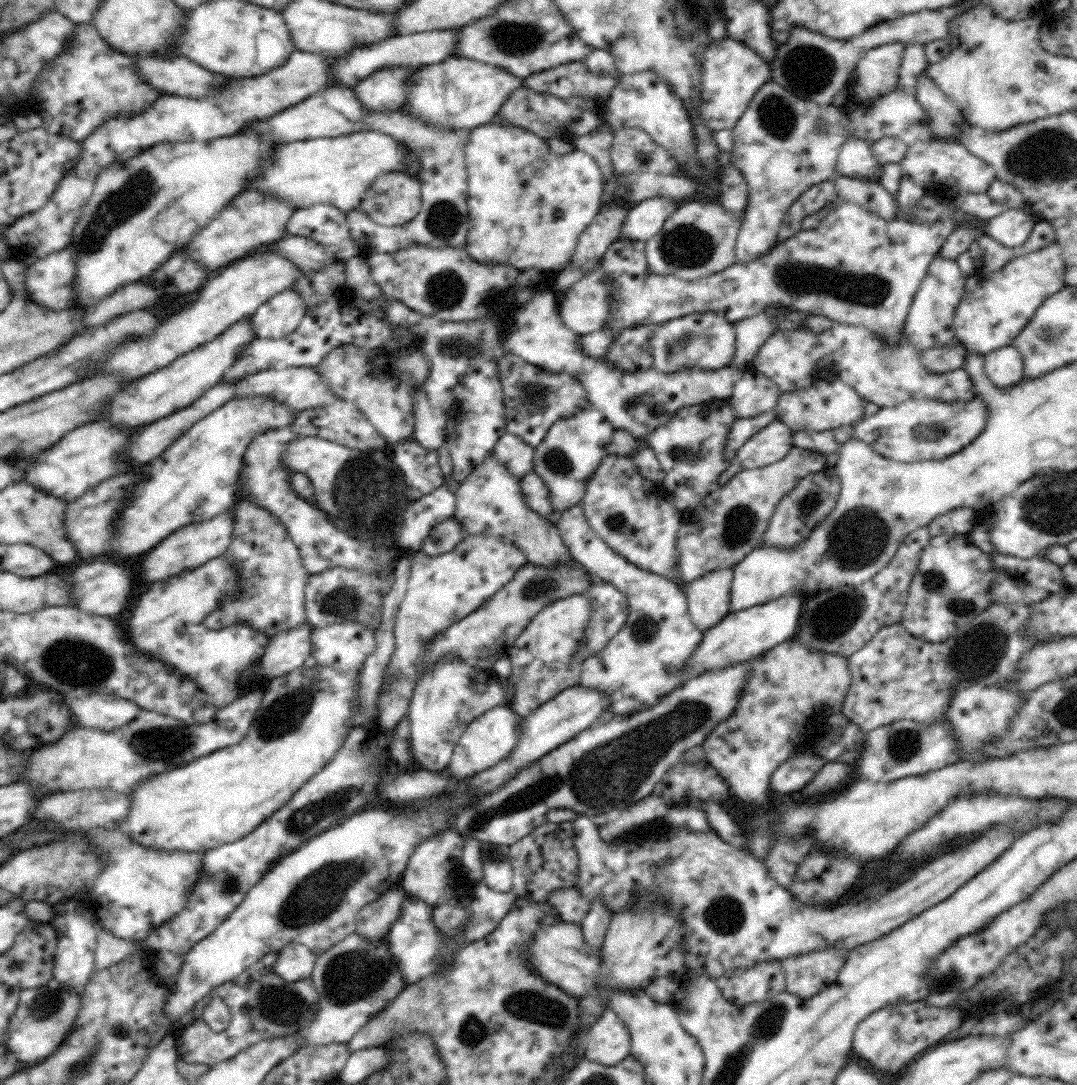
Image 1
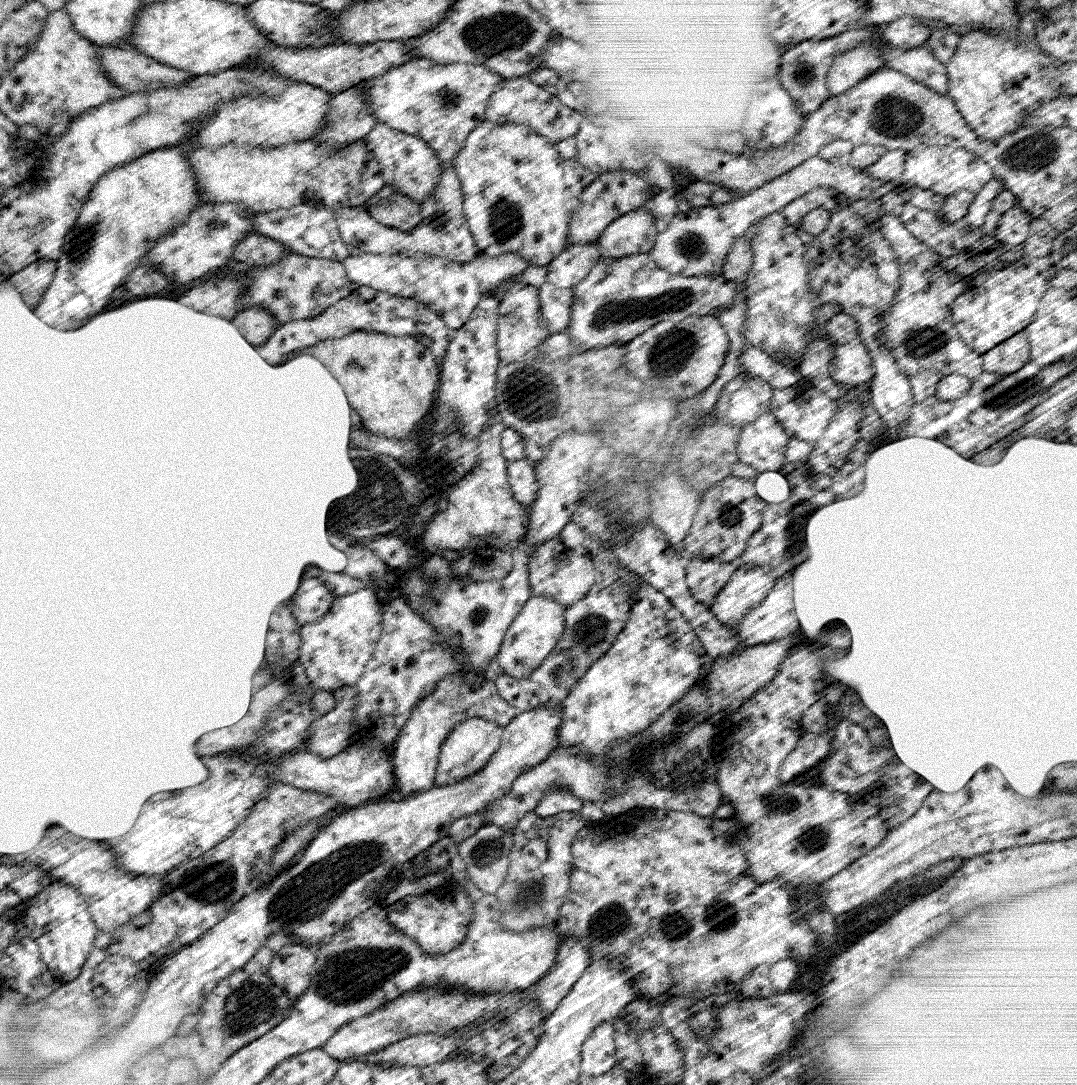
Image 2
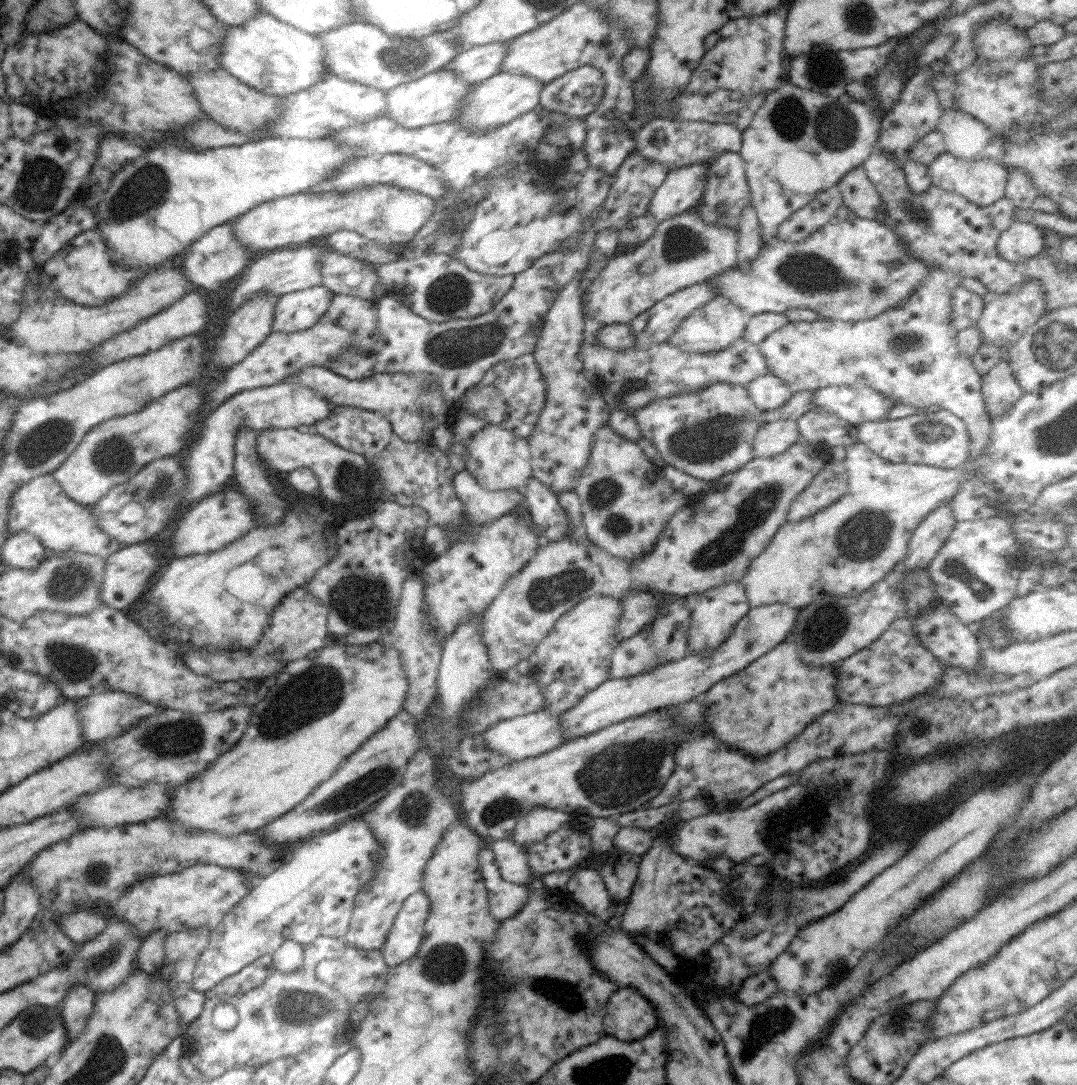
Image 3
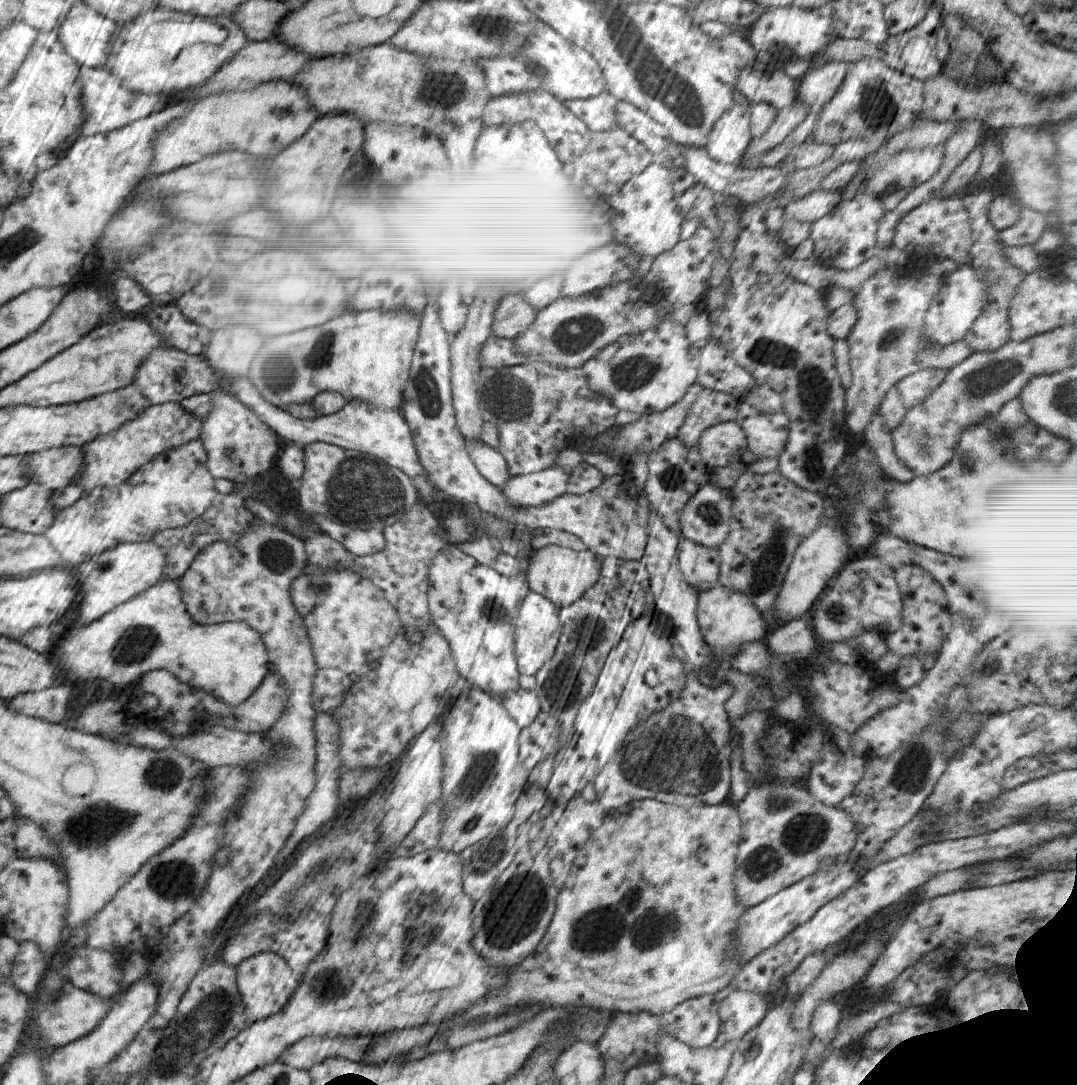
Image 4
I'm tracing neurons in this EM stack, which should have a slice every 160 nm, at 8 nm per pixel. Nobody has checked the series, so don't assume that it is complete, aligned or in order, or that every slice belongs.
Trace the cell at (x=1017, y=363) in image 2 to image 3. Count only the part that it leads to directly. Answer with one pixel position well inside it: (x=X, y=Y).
(x=1000, y=390)

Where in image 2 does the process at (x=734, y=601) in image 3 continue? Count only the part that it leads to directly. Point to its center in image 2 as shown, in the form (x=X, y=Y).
(x=706, y=578)

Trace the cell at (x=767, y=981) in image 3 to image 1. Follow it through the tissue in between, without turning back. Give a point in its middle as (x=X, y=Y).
(x=760, y=983)

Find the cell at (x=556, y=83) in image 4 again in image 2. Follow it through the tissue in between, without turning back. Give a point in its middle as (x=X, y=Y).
(x=568, y=59)

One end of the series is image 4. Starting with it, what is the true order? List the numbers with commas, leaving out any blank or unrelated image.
4, 2, 1, 3

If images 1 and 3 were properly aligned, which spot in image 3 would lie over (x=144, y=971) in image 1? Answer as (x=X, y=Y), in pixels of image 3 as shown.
(x=144, y=980)

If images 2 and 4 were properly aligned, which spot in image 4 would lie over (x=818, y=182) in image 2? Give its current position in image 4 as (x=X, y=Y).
(x=815, y=190)

